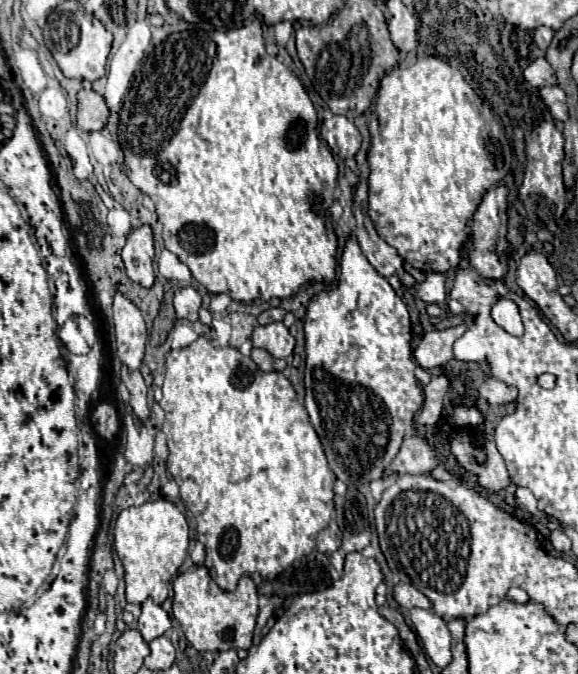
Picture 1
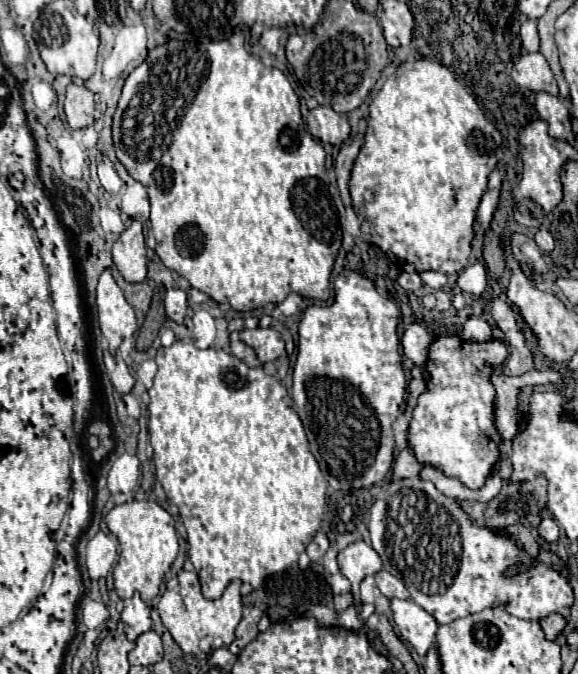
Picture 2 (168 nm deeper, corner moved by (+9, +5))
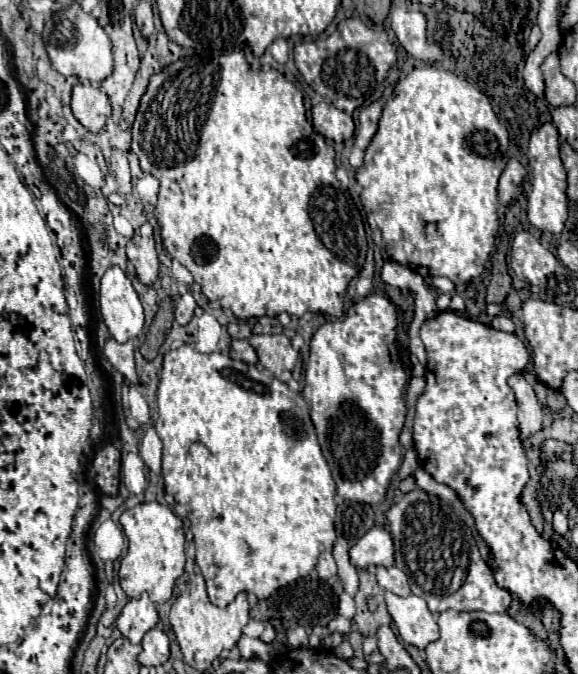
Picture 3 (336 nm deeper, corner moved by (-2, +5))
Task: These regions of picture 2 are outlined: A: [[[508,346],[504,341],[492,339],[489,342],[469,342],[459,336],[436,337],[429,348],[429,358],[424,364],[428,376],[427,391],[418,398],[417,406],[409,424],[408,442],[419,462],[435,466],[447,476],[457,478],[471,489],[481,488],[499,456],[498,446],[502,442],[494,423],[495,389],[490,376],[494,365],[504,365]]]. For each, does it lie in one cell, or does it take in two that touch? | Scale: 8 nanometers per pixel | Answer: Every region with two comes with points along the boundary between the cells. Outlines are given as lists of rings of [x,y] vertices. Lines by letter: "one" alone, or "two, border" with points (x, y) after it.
A: one

